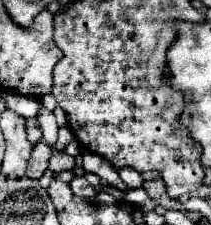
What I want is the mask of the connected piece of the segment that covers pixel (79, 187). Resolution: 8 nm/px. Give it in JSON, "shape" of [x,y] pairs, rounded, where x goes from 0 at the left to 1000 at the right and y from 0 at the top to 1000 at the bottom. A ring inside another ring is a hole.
{"shape":[[[351,787],[332,813],[332,836],[351,867],[389,884],[436,884],[464,867],[464,849],[408,804],[408,787]]]}

